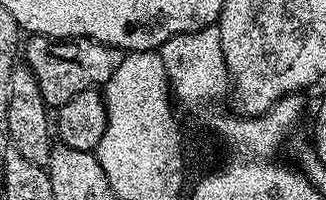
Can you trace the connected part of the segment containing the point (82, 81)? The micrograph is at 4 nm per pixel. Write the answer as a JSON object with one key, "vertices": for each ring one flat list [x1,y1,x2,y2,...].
{"vertices":[[29,34,22,43,22,59,32,70,34,85,49,108,58,109,91,87,99,88,114,77,114,69,122,65,125,52,93,39,51,39,49,35]]}

